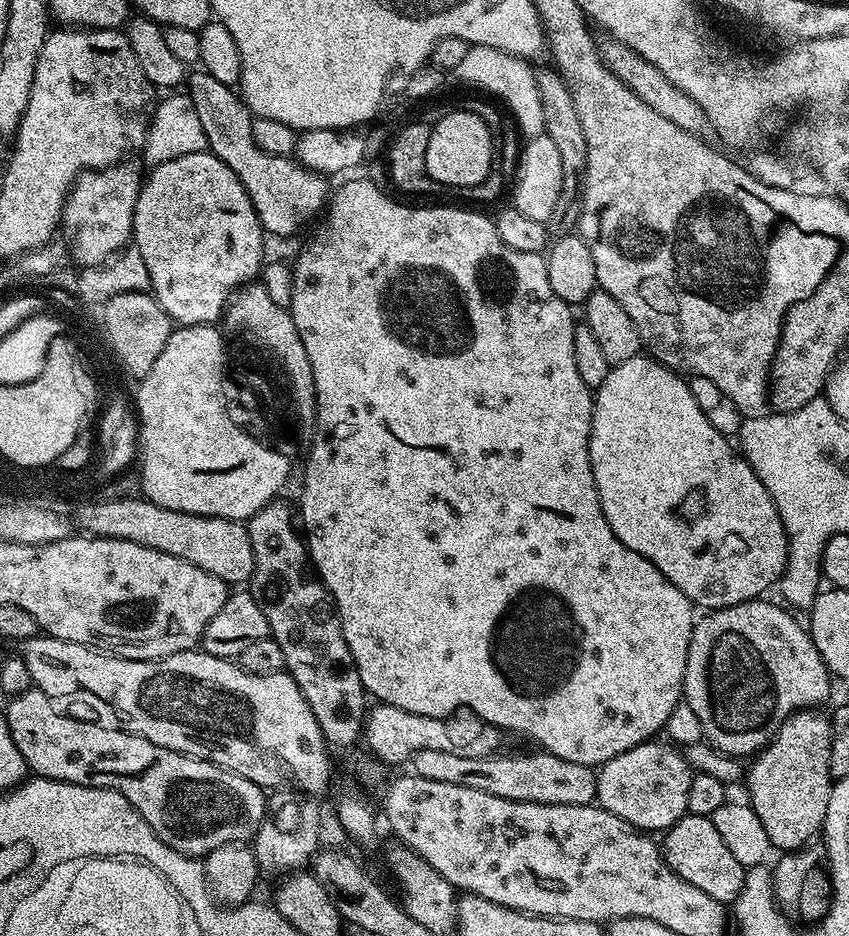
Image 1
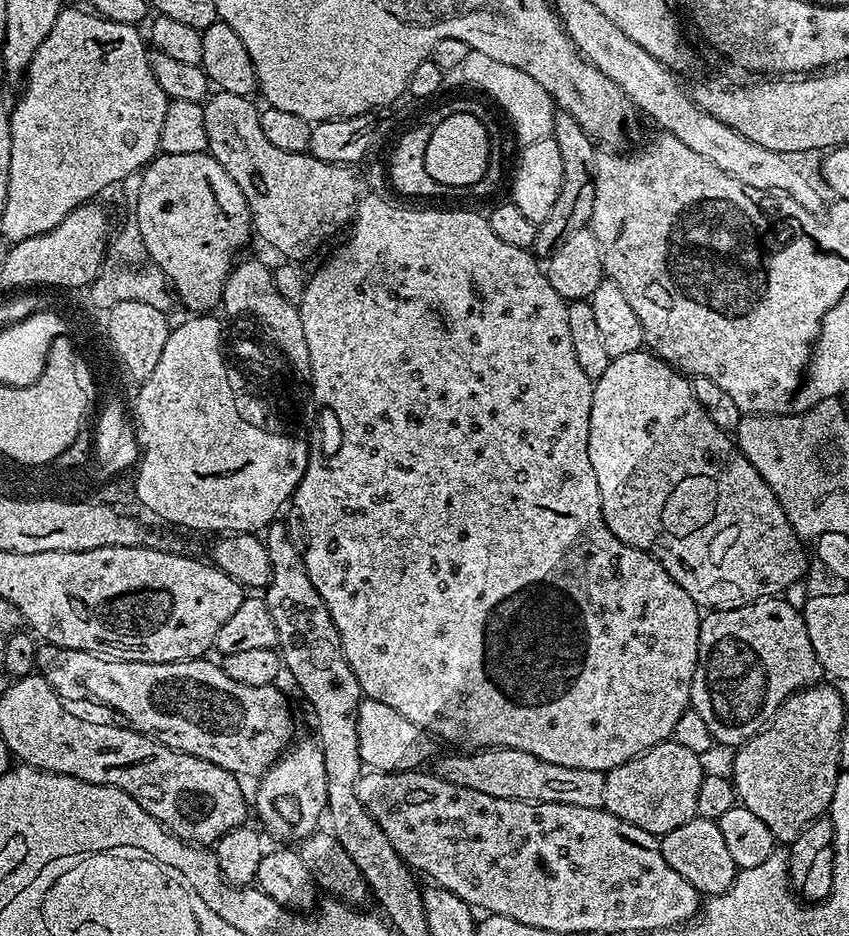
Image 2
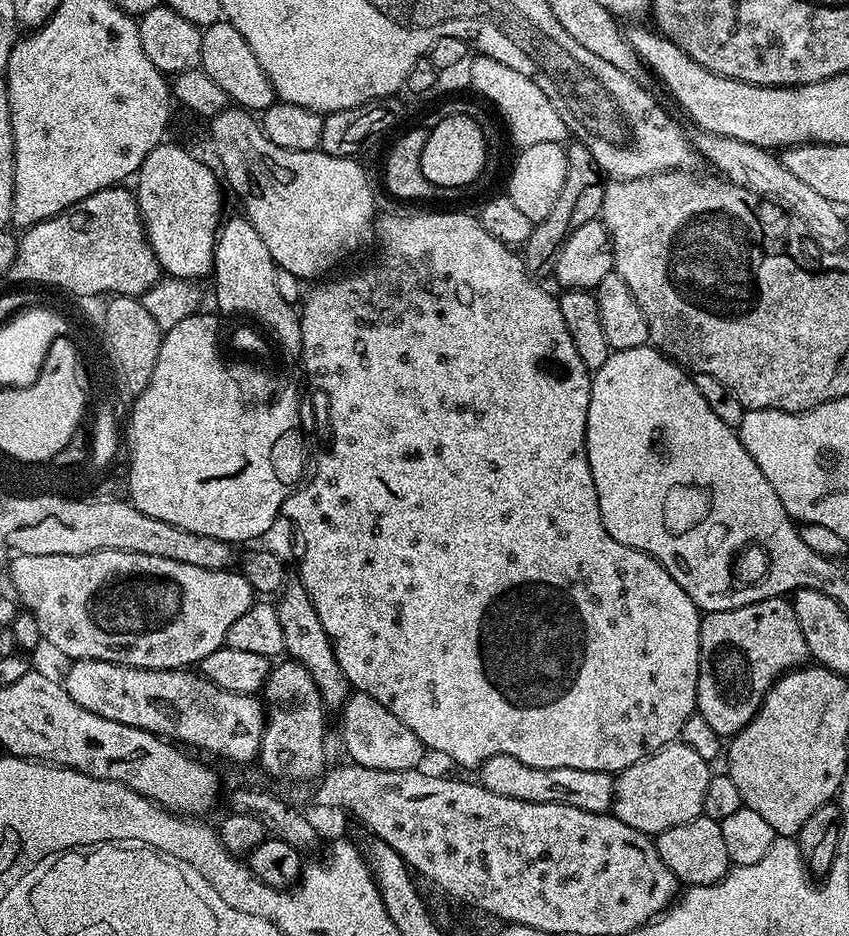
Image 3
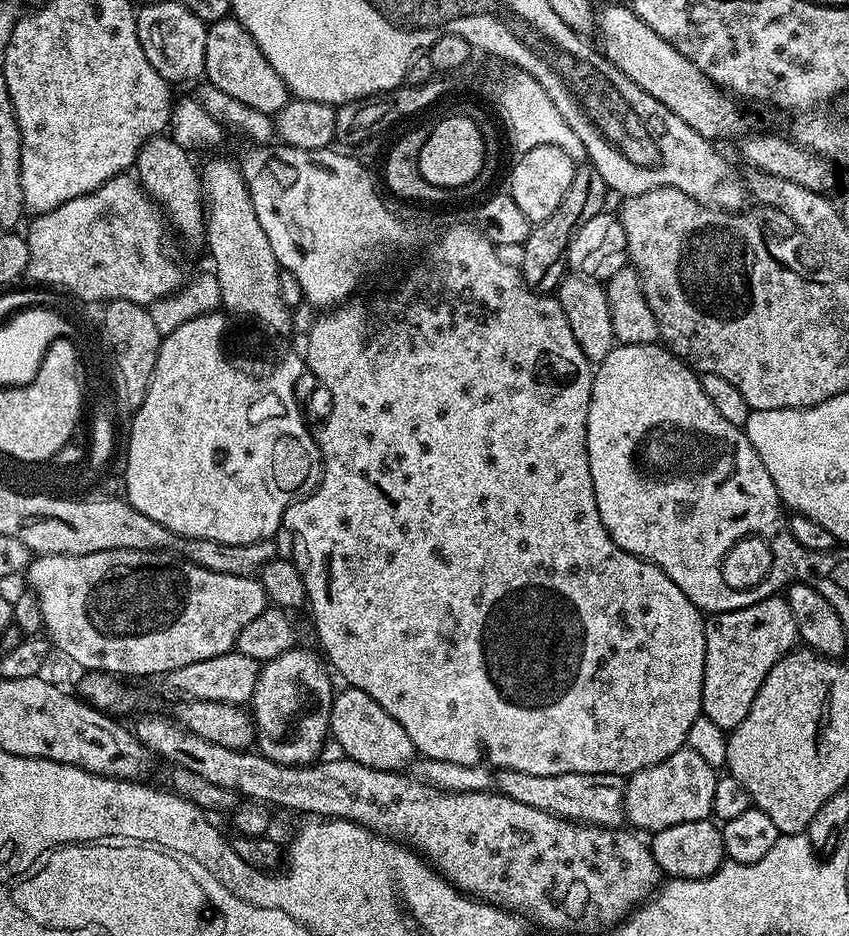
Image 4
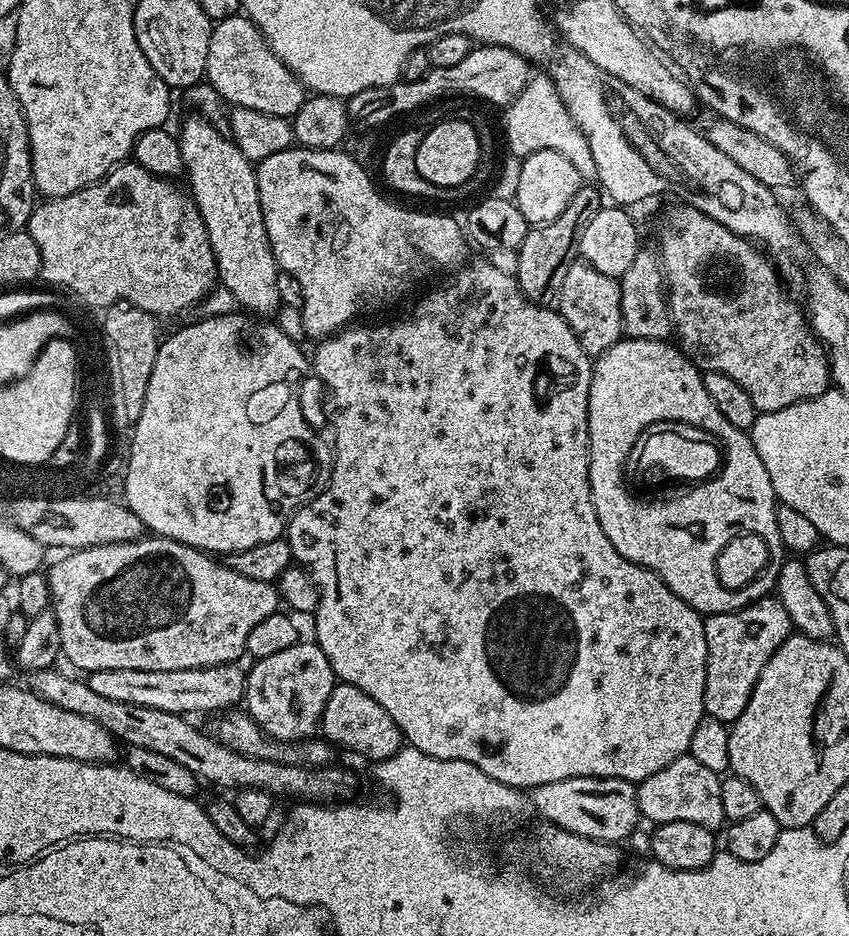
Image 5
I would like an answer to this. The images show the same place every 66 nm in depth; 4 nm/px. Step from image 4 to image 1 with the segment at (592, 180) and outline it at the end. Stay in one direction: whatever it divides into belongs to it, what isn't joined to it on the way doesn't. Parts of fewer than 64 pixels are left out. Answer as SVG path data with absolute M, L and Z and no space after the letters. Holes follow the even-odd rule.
M555 67L535 69L538 82L538 95L542 101L542 122L544 135L554 142L562 161L562 194L558 194L558 203L554 214L547 222L549 237L567 236L580 222L580 197L586 174L586 134L582 134L582 121L578 119L578 110L574 107L574 94L571 87Z

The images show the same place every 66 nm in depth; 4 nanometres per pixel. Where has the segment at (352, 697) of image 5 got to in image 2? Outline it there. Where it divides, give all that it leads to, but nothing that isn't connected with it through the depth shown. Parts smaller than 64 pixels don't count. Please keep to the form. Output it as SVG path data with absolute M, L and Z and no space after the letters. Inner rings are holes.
M367 698L361 699L360 708L356 711L356 730L360 763L365 769L374 772L411 772L419 769L423 765L420 763L428 756L429 733L414 726L414 722L402 718L402 714L398 714L398 710L390 710L390 706L386 706L383 702L374 702Z

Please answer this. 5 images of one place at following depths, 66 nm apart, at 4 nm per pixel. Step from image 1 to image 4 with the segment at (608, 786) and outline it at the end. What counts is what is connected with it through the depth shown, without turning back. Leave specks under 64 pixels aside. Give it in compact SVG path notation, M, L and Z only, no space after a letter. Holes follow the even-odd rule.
M686 746L679 748L670 754L670 758L654 766L646 766L627 777L624 786L624 815L627 823L641 833L655 834L666 830L666 826L678 826L678 822L709 819L714 806L717 775L717 769L711 768L699 754L694 754L694 750Z

